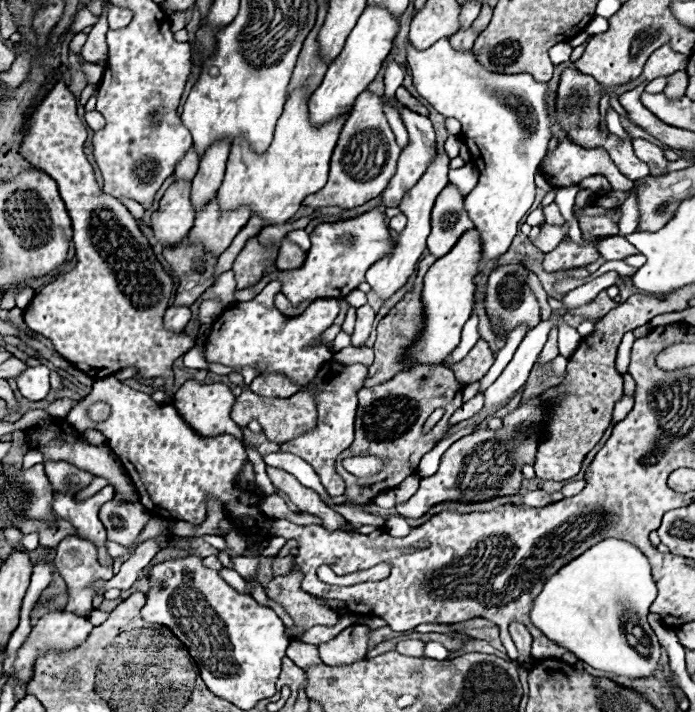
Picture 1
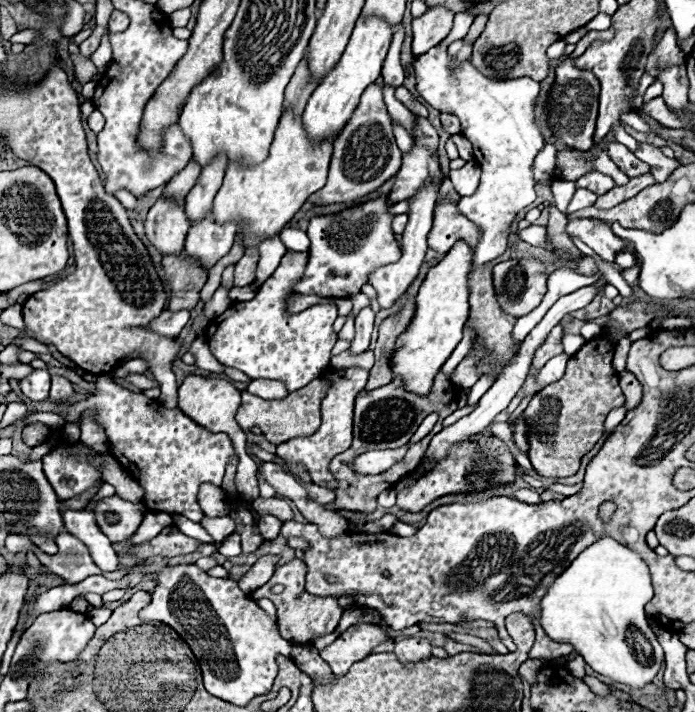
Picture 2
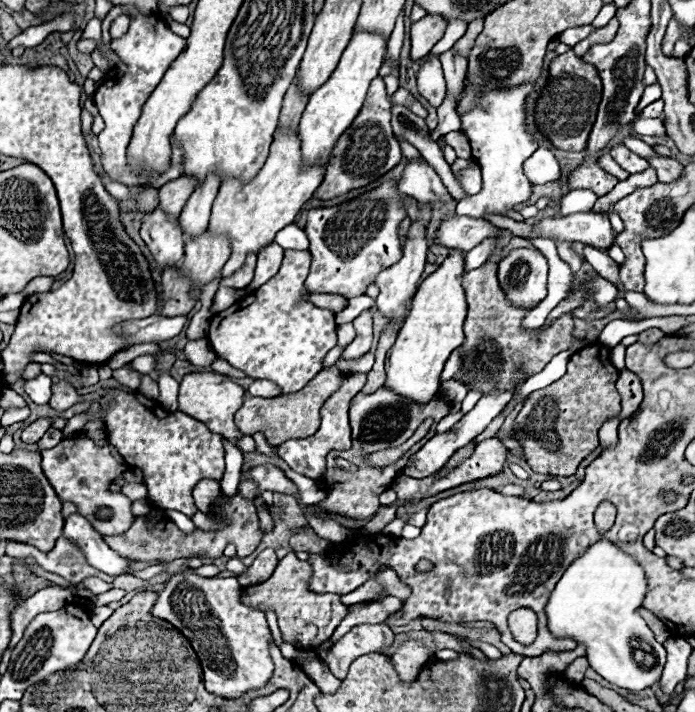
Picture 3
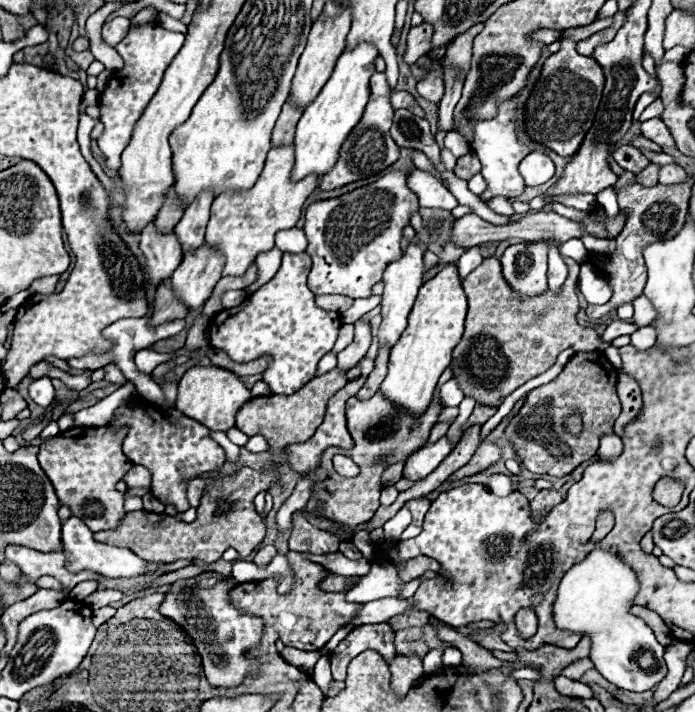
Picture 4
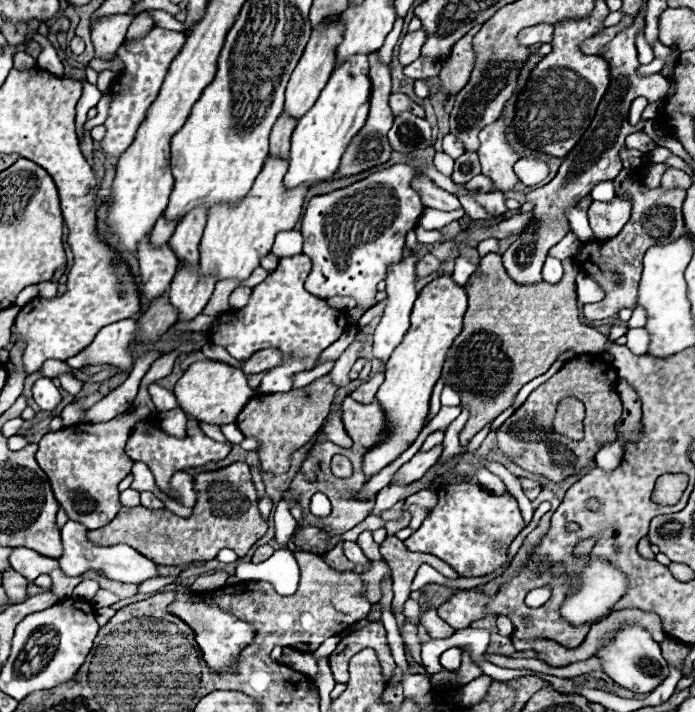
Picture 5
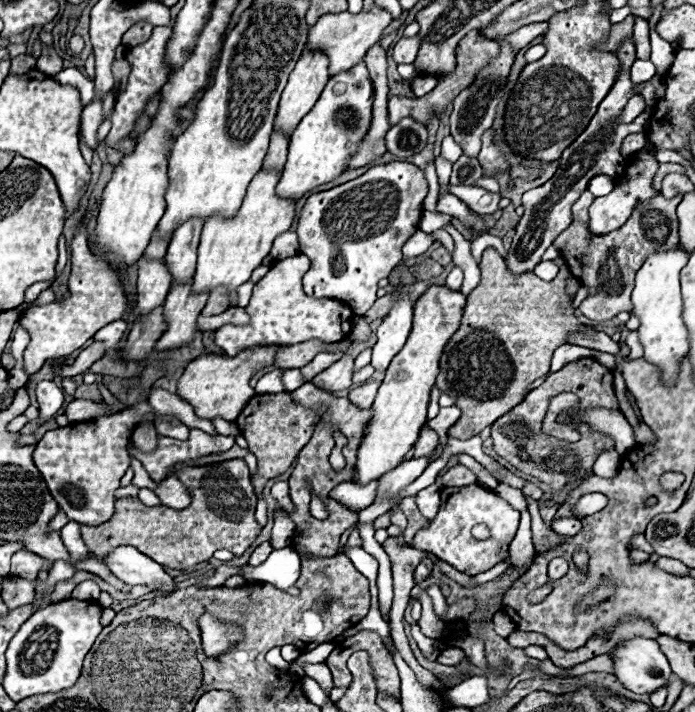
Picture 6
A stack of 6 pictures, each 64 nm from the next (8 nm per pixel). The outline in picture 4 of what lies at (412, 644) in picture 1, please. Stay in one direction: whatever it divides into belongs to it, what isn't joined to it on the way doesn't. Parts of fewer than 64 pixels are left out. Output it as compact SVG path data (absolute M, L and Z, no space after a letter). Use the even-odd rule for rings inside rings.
M398 656L398 658L390 664L390 672L392 672L390 688L392 688L398 696L406 696L406 692L410 690L410 684L424 674L422 662L420 662L416 656Z

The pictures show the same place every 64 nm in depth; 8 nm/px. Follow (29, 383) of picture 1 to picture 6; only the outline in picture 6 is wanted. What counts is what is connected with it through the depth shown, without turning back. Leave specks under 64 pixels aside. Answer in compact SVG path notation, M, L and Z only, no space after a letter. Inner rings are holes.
M42 380L36 386L36 398L40 404L40 418L50 420L50 418L54 418L54 414L62 406L64 392L52 380Z

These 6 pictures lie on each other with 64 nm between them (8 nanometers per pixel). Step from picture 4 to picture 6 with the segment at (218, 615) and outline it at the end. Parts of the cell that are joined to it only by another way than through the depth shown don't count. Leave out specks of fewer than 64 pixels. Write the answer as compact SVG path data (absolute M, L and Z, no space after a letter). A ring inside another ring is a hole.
M204 614L198 618L202 630L202 644L208 656L218 656L242 638L242 630L234 624L222 624L216 618Z

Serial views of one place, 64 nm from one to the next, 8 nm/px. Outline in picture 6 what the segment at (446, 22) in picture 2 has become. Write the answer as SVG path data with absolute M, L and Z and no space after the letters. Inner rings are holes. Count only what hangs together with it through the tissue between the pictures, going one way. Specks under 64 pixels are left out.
M420 36L416 38L400 38L394 46L392 46L392 60L398 64L412 64L418 48L420 48Z

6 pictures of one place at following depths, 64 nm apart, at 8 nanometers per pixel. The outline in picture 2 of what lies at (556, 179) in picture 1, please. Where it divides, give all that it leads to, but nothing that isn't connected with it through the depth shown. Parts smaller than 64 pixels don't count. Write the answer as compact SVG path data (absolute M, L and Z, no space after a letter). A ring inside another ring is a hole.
M566 148L556 158L556 176L558 180L572 180L586 174L586 170L602 170L602 174L614 178L618 186L624 186L628 182L628 176L610 160L608 152L604 148L596 148L592 152L578 152L572 148Z

